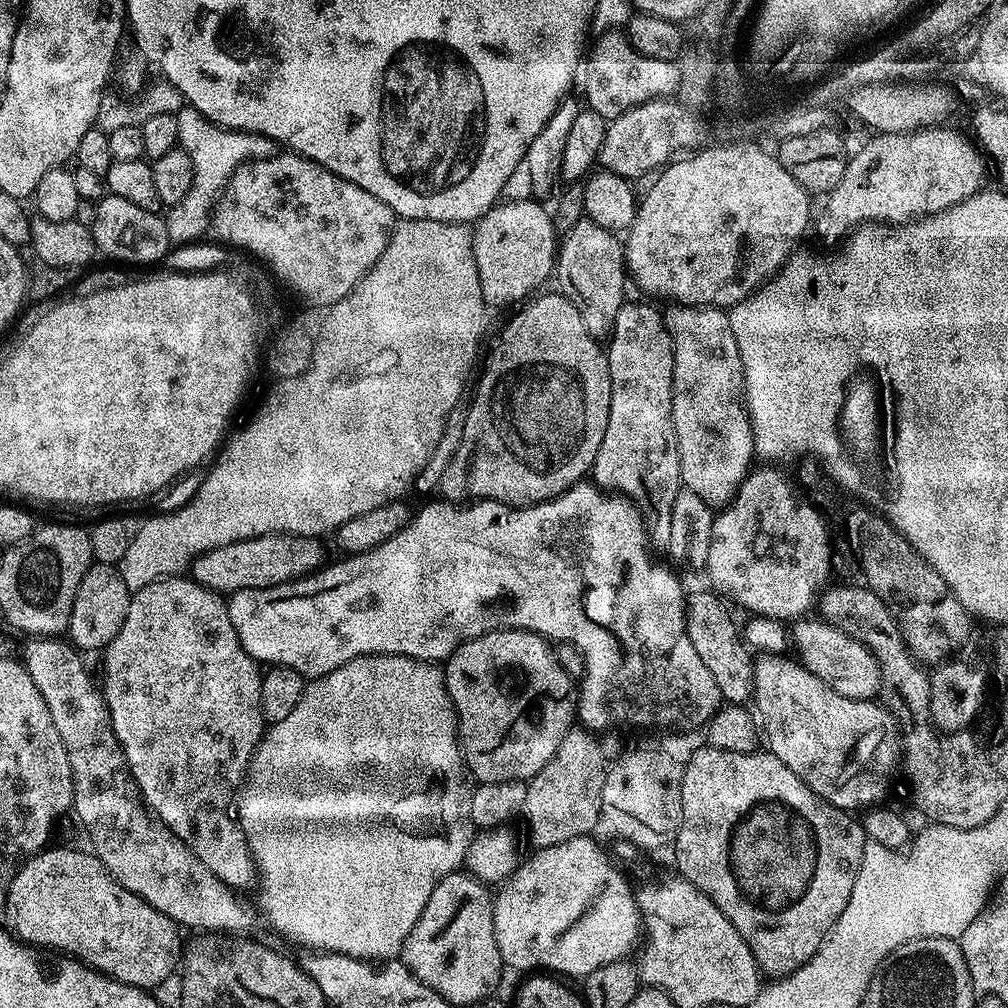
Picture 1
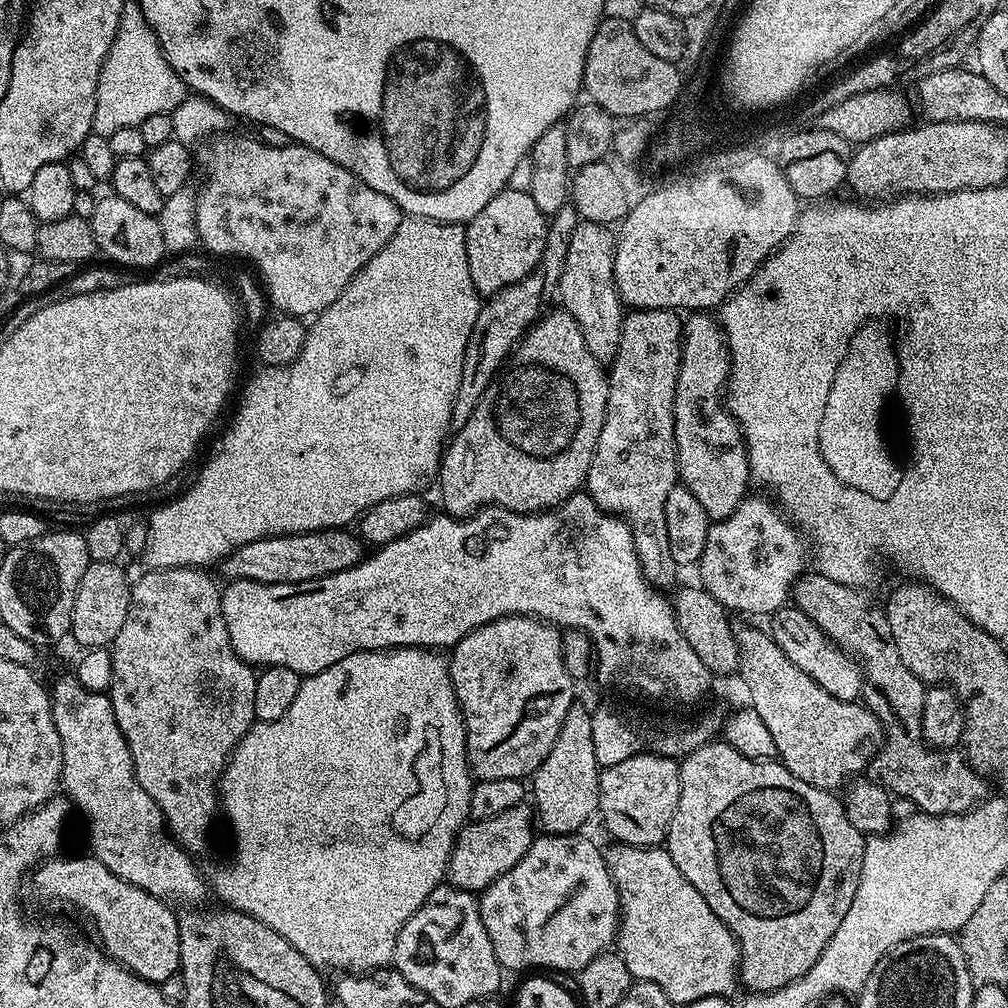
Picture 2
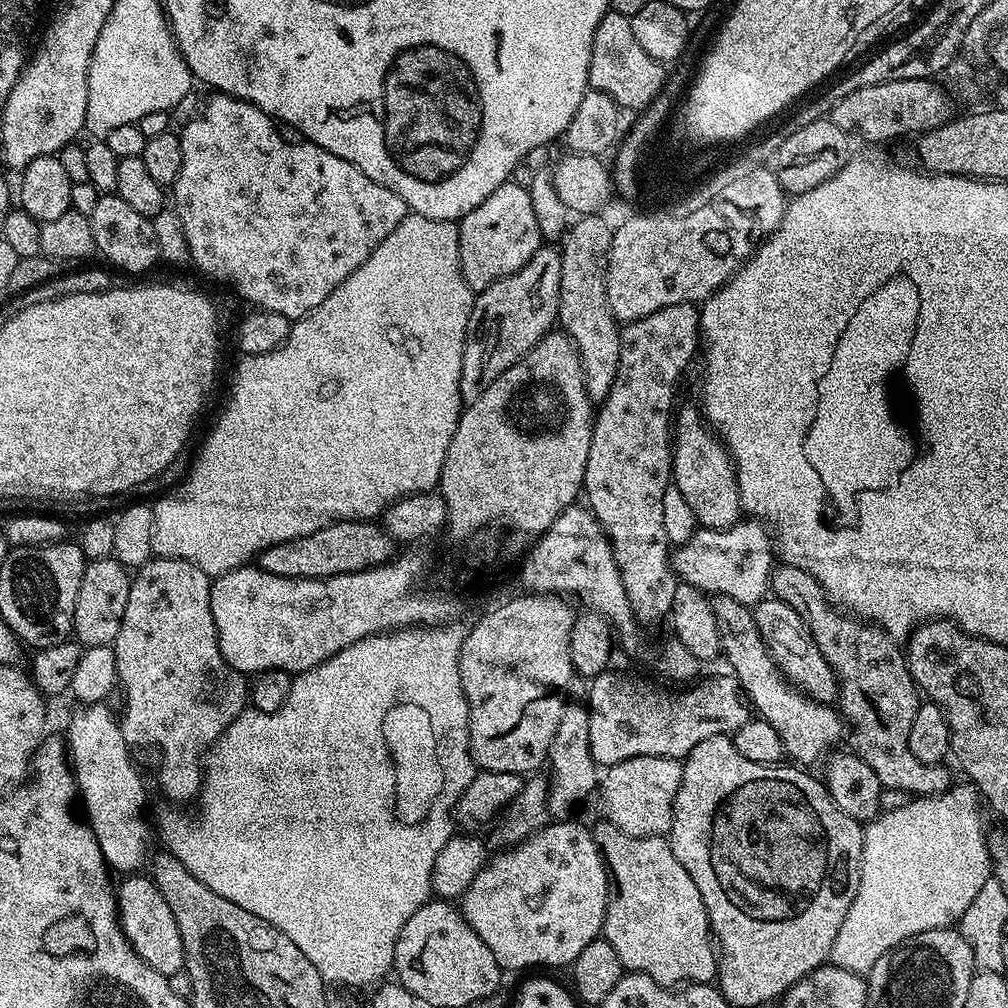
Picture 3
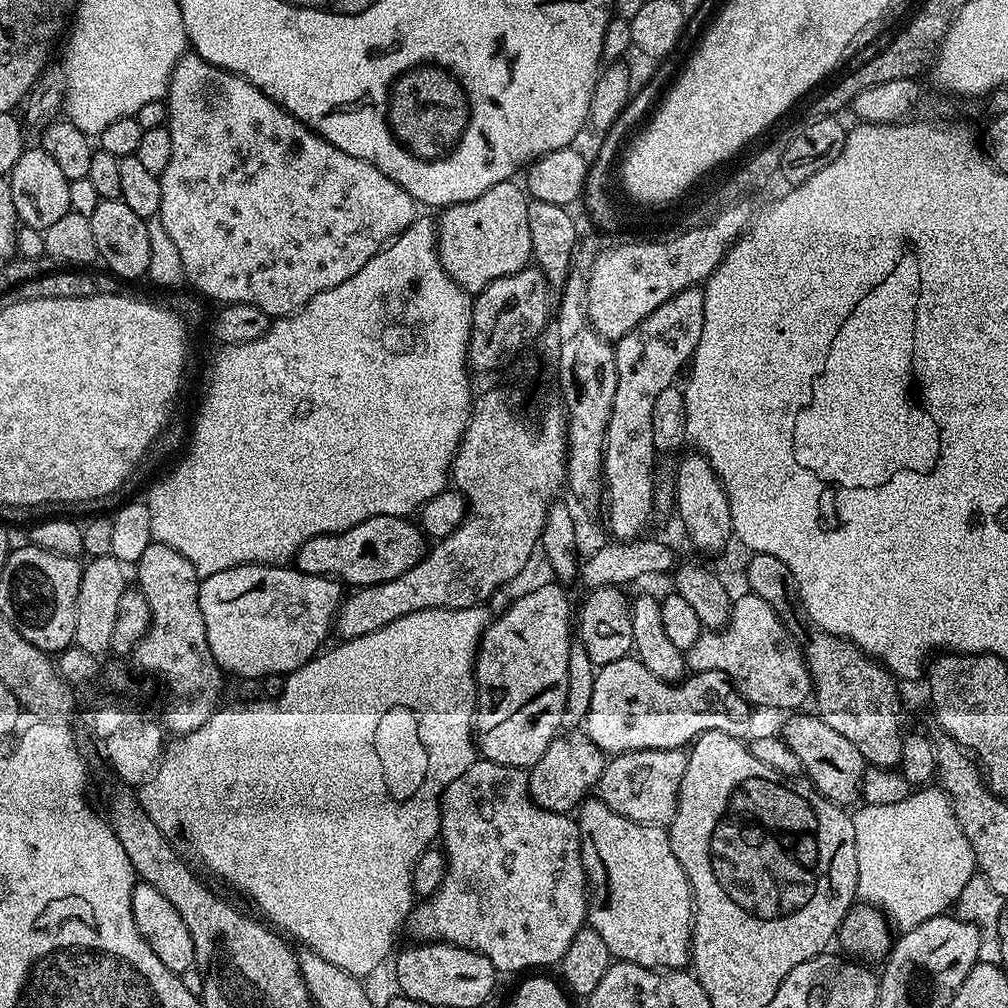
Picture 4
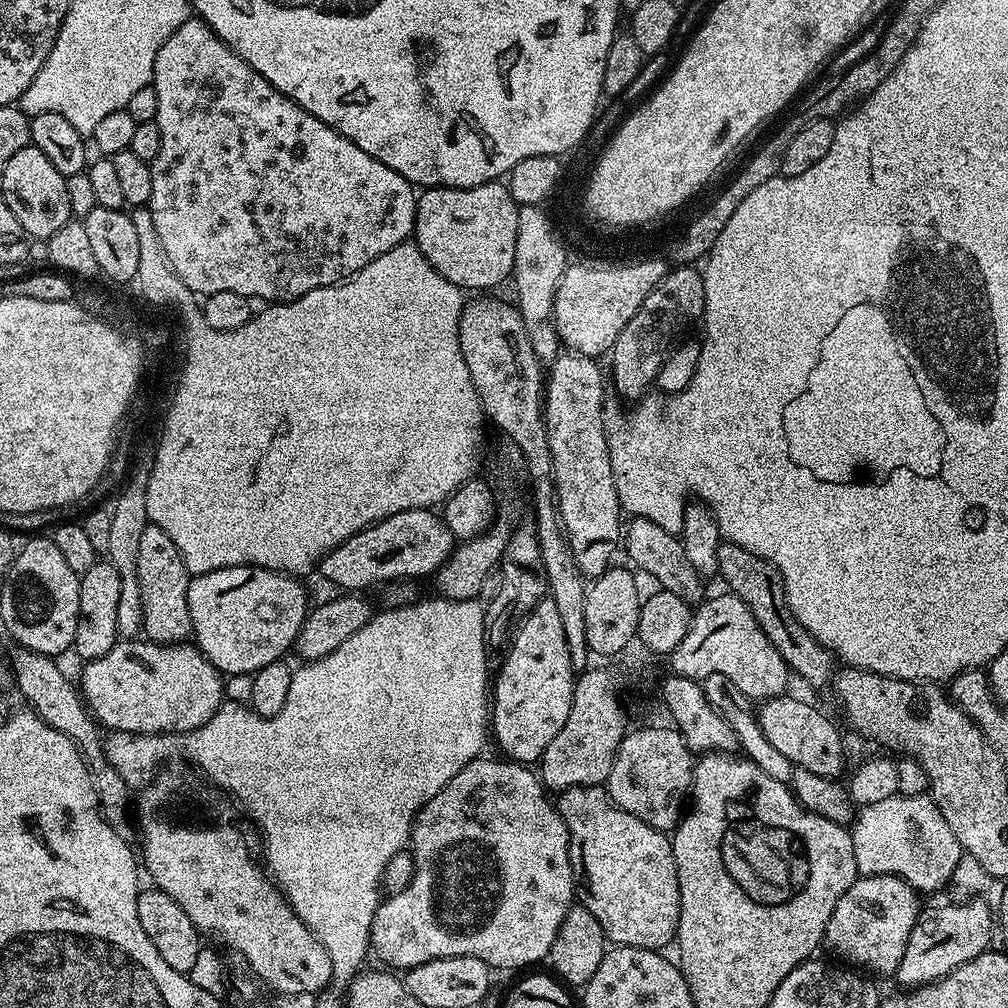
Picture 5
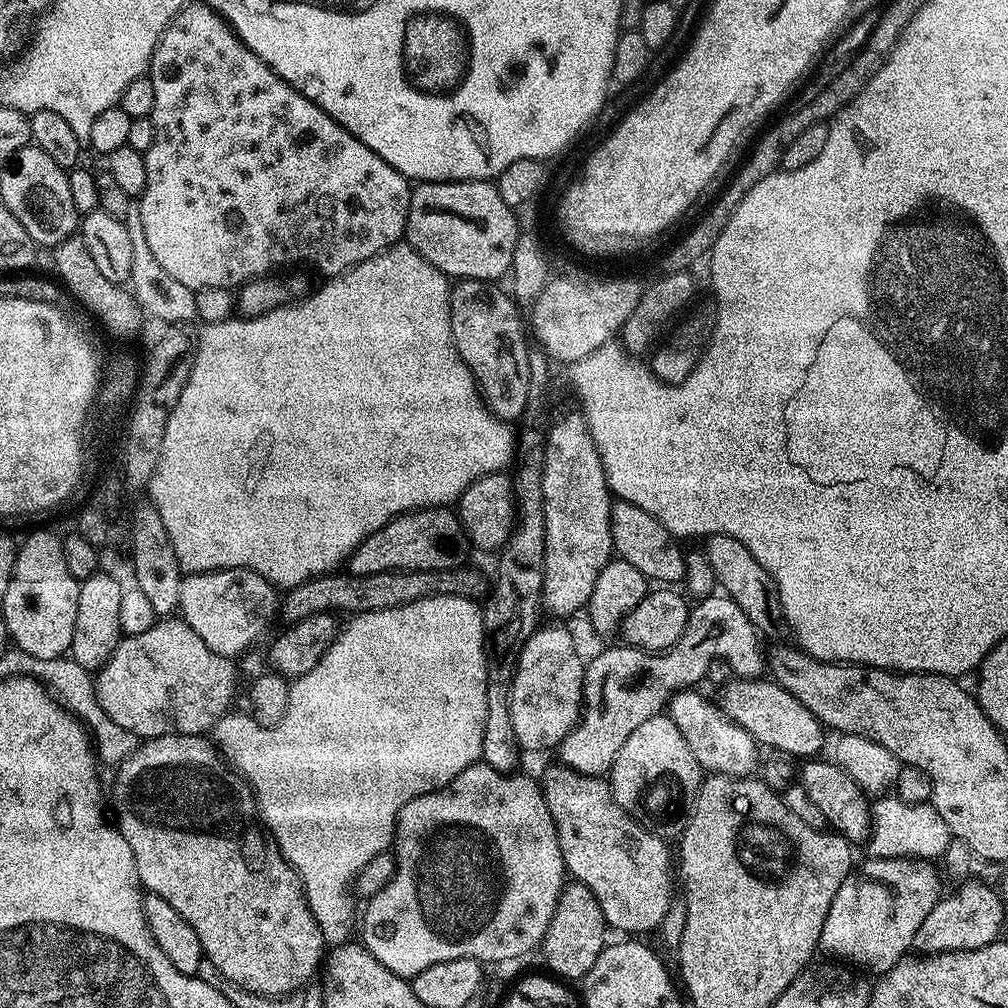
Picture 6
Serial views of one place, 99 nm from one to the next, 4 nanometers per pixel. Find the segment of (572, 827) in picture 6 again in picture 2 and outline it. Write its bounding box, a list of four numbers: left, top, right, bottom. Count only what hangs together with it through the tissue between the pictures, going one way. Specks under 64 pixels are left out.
[603,842,740,1006]

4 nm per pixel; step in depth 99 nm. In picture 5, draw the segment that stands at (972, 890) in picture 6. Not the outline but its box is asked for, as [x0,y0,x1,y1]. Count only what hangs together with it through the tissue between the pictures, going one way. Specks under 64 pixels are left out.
[894,899,994,986]

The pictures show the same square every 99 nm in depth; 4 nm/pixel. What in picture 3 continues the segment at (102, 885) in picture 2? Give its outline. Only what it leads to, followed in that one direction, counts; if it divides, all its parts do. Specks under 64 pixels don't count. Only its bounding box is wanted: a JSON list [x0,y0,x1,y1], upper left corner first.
[116,874,184,977]

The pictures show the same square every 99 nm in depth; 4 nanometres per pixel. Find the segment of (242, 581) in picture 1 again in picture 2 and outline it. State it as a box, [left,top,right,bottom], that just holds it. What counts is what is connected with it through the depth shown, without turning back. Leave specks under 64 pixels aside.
[222,528,366,584]

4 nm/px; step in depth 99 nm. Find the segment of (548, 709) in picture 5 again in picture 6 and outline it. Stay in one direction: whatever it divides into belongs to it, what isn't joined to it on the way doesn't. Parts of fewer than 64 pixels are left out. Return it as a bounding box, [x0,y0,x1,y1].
[510,626,585,753]

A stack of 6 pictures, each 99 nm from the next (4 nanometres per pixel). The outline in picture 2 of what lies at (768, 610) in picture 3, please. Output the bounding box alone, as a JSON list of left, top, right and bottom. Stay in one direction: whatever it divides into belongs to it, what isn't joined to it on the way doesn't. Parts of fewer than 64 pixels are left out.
[771,606,866,701]

